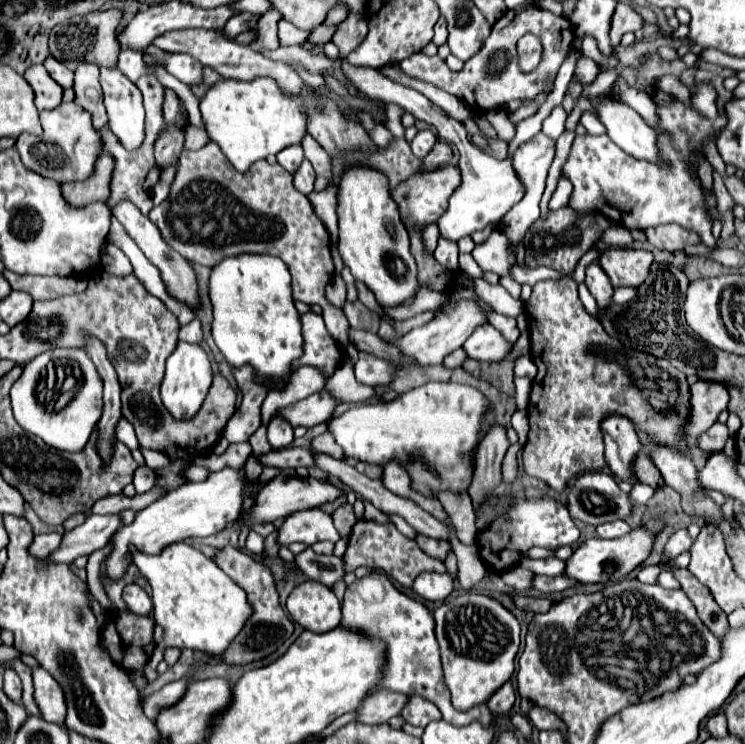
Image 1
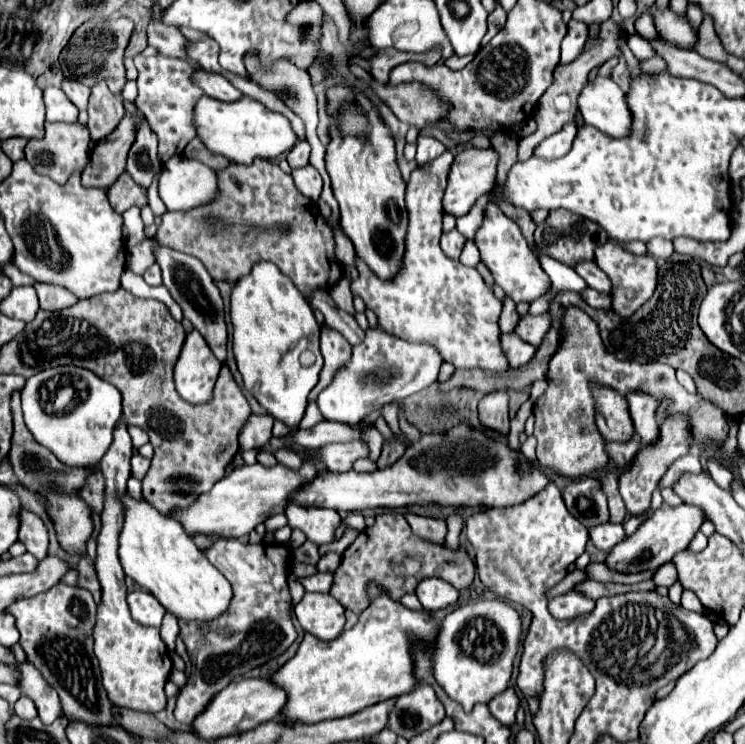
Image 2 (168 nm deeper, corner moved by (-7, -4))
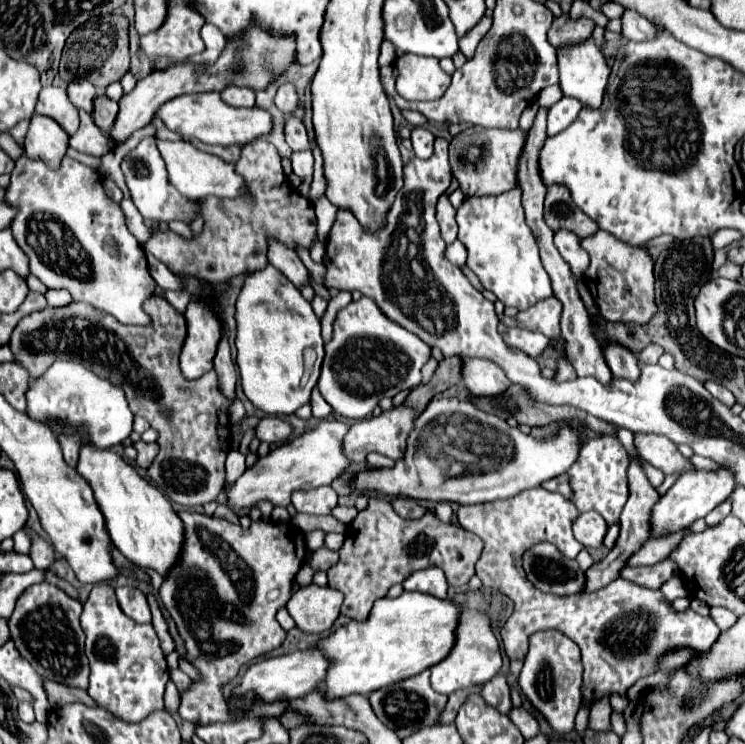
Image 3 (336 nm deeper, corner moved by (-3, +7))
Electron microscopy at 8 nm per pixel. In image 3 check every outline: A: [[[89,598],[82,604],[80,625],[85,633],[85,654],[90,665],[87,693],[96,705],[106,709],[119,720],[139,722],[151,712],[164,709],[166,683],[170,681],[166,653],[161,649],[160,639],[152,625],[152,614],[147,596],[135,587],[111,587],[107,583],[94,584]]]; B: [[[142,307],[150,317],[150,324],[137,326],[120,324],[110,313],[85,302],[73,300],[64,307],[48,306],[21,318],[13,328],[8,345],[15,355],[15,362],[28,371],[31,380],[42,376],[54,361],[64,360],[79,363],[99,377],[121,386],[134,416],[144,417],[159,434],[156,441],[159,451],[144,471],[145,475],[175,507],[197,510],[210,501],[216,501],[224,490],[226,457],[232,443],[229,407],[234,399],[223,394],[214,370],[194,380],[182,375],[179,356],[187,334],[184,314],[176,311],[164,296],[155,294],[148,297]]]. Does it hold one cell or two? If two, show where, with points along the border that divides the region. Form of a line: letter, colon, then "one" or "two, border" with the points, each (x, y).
A: two, border (115, 588), (114, 595), (119, 607), (132, 620), (139, 623), (151, 623)
B: one

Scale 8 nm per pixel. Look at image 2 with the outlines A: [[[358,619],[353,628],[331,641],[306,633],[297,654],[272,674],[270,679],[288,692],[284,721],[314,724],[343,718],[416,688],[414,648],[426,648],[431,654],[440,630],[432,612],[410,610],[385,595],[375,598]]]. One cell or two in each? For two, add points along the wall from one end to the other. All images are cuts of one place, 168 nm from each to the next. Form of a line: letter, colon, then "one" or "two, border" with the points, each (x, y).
A: one

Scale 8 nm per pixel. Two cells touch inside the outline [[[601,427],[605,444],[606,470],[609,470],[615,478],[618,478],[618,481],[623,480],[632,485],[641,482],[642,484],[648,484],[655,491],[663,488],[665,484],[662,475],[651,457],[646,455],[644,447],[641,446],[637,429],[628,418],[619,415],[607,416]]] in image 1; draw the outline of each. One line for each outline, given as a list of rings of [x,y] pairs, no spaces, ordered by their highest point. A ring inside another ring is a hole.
[[[619,415],[607,416],[601,427],[605,444],[606,470],[618,478],[618,481],[638,484],[634,461],[644,447],[641,446],[637,429],[628,418]]]
[[[642,449],[634,461],[634,472],[639,482],[648,484],[655,491],[663,488],[665,485],[658,467],[656,467],[651,457],[646,455],[645,449]]]

